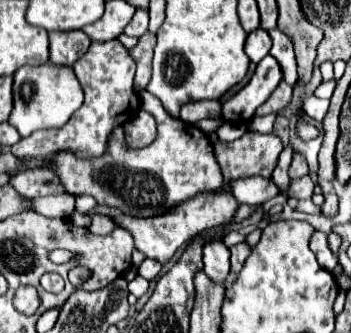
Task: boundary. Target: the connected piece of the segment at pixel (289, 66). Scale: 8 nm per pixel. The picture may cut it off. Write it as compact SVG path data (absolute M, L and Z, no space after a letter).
M272 28L270 32L272 38L272 50L270 54L280 62L282 70L284 70L284 82L288 82L290 86L296 84L296 60L294 60L294 50L292 50L292 42L288 42L288 36L284 32L280 32L278 28Z

